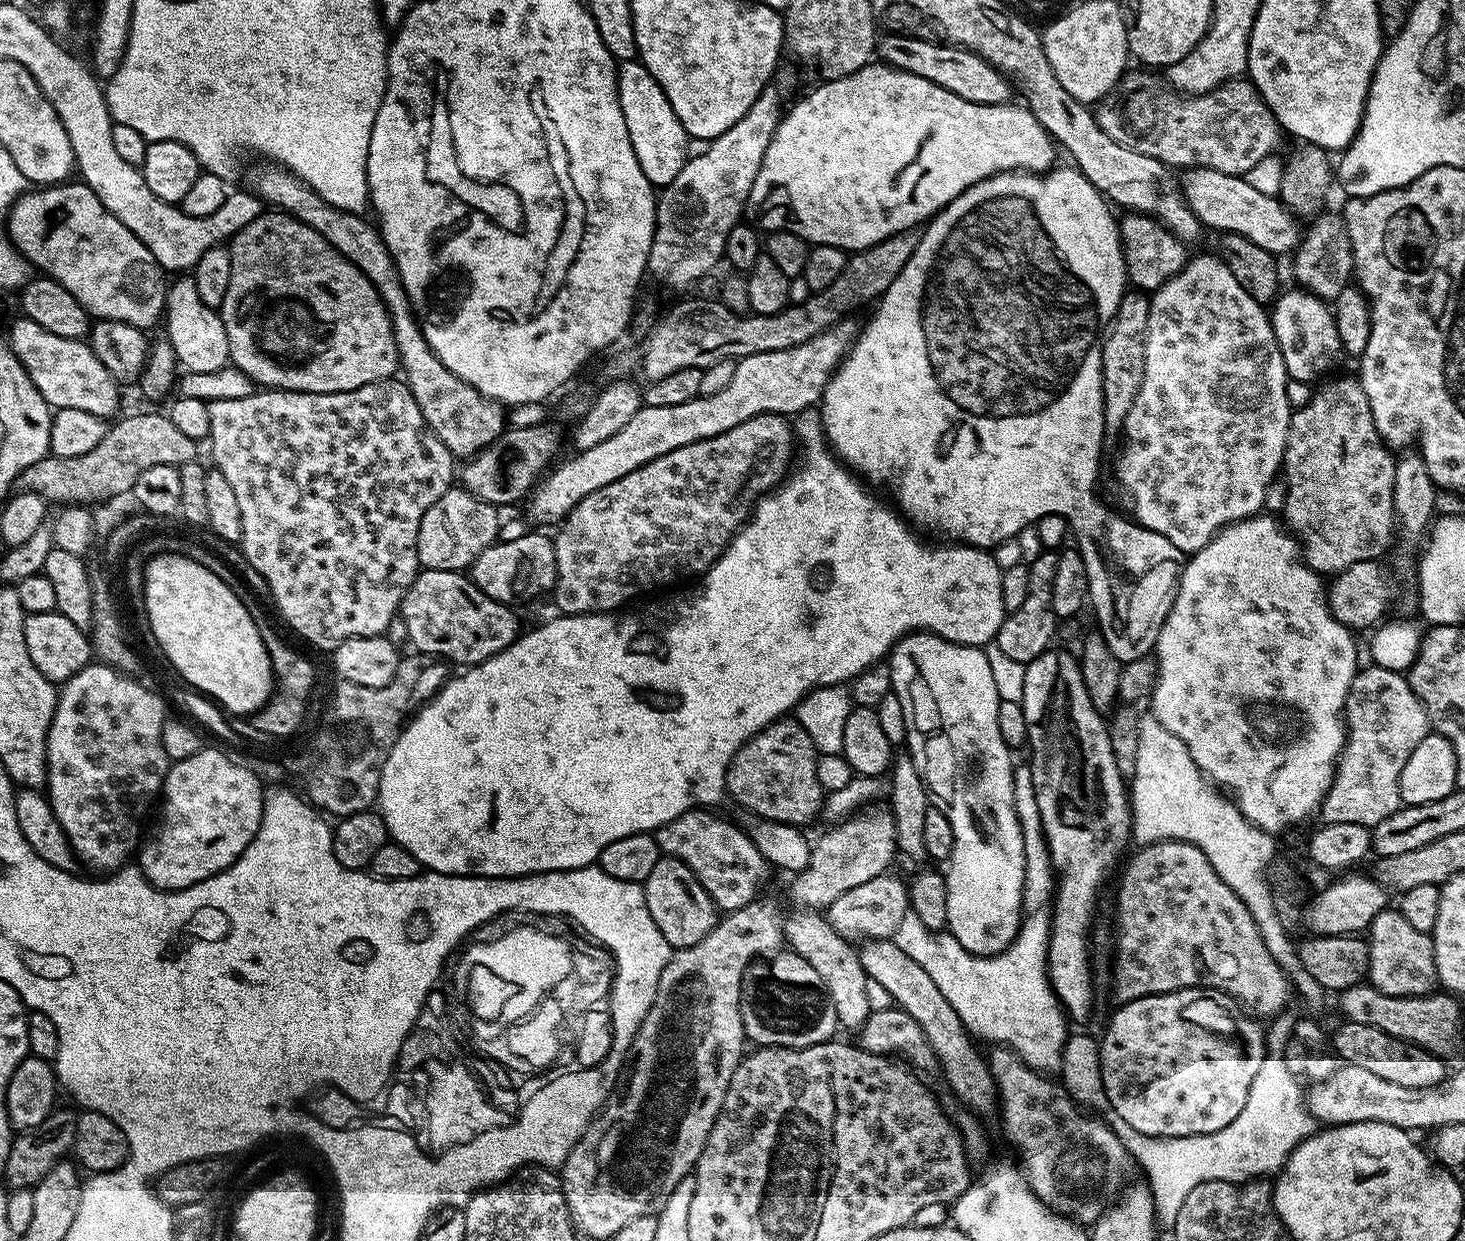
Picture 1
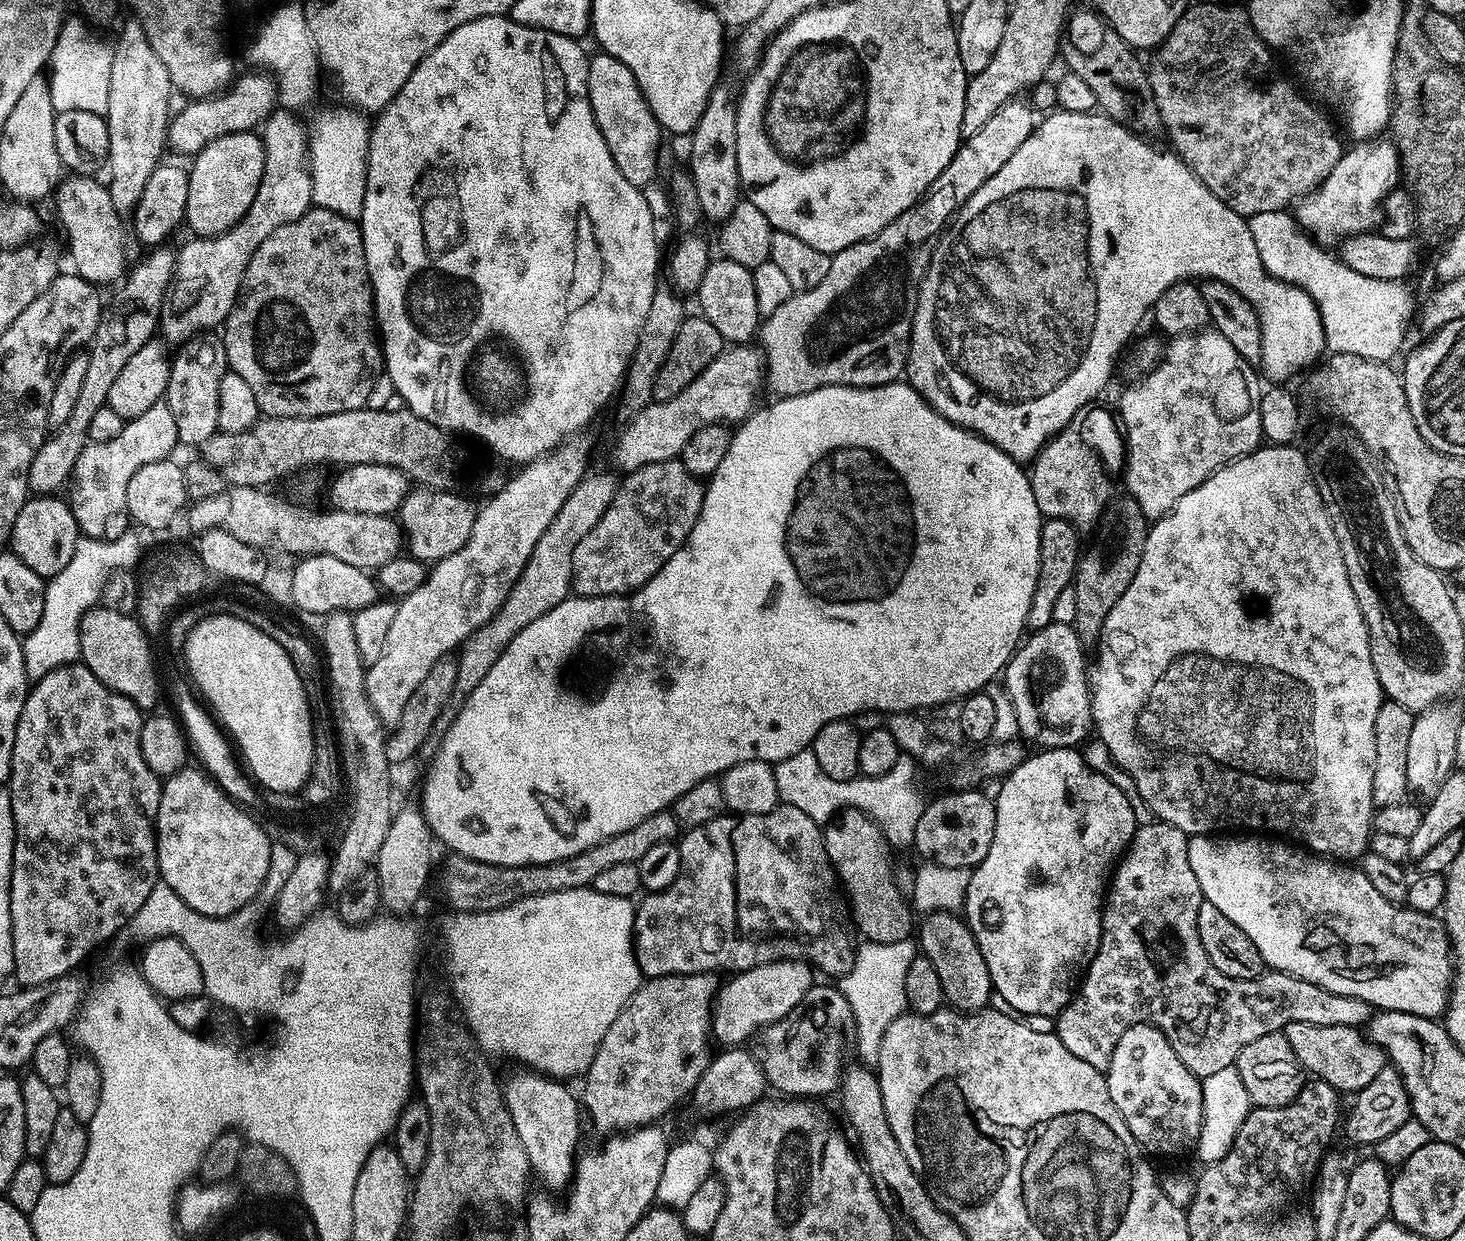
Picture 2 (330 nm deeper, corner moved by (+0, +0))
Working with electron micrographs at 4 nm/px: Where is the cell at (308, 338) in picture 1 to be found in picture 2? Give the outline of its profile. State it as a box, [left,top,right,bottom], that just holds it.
[222,206,384,417]

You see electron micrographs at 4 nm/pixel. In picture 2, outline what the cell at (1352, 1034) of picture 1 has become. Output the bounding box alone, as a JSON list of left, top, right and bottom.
[1282,1022,1386,1094]

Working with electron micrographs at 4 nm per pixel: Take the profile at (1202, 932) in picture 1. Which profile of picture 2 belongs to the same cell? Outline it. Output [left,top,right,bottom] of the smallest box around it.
[1054,822,1374,1078]

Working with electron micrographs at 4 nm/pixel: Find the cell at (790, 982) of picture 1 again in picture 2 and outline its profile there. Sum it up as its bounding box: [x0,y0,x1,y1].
[754,986,856,1098]

